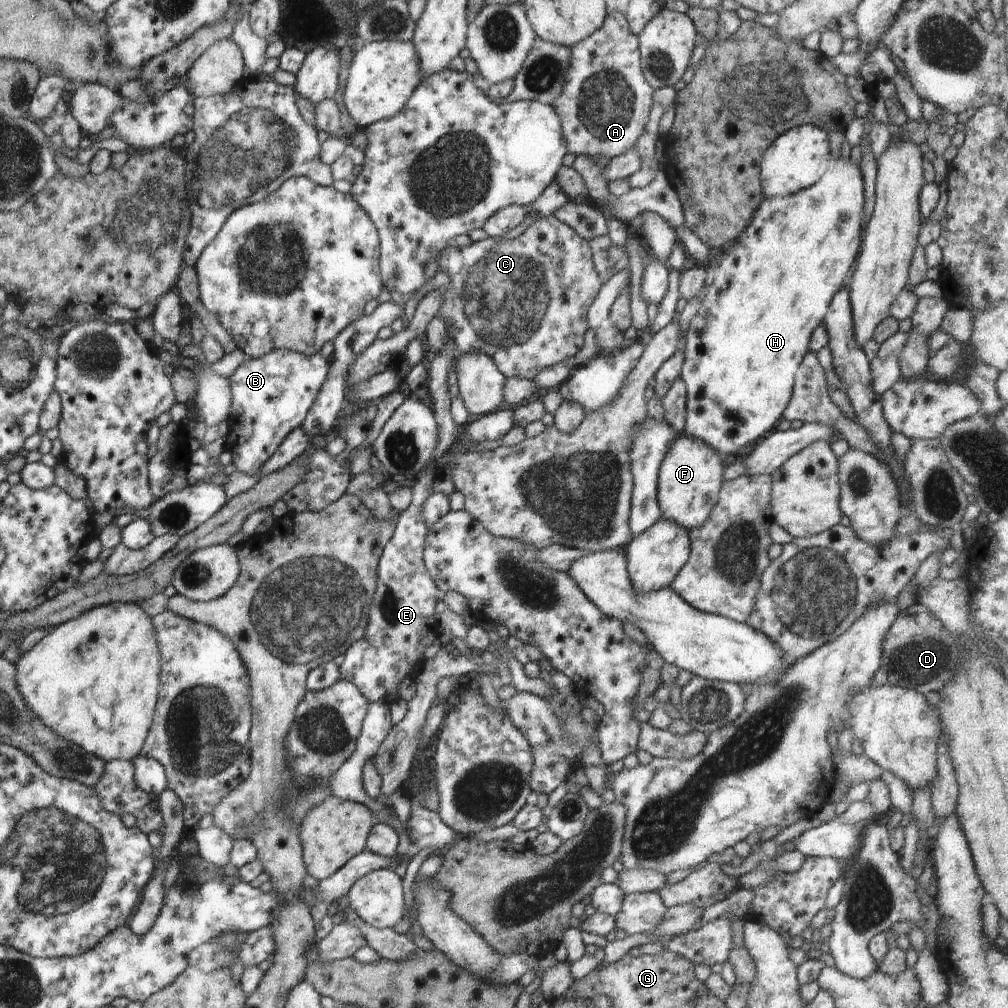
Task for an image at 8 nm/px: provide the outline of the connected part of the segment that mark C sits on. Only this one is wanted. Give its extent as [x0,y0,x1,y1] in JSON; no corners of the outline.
[438,216,603,380]

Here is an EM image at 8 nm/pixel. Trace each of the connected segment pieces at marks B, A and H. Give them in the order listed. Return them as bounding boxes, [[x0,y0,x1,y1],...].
[[225,348,331,476],[552,12,653,156],[681,158,865,458]]

